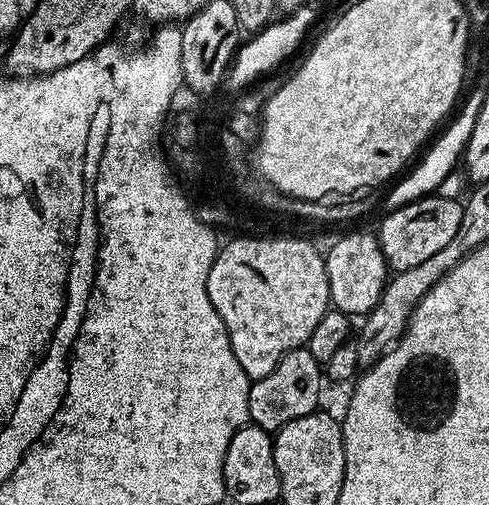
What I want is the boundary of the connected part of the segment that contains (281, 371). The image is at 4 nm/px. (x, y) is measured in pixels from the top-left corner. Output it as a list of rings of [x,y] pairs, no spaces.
[[[307,348],[286,352],[286,356],[278,360],[269,374],[255,379],[248,387],[248,416],[251,425],[275,432],[290,424],[290,420],[298,420],[298,416],[314,413],[321,405],[320,382],[322,383],[321,363],[314,360]]]

